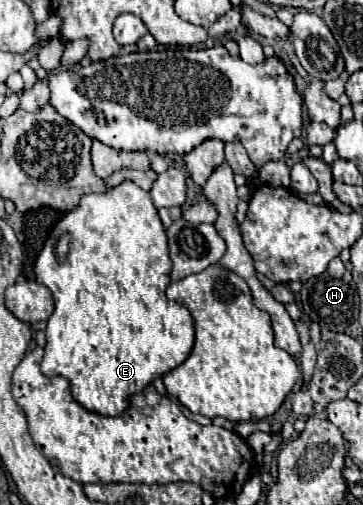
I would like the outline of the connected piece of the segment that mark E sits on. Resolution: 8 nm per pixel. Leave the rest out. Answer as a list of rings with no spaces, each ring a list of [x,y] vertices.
[[[124,180],[122,184],[110,188],[108,192],[100,192],[100,194],[86,194],[82,196],[82,200],[78,202],[78,208],[66,212],[56,226],[52,228],[50,236],[44,242],[42,252],[36,258],[34,264],[34,274],[36,274],[36,282],[44,284],[54,298],[54,312],[48,318],[48,328],[46,328],[46,346],[44,346],[44,358],[42,358],[42,374],[44,376],[64,376],[70,380],[72,384],[72,392],[74,398],[90,412],[96,414],[104,414],[104,416],[118,416],[126,410],[128,406],[128,396],[140,392],[144,386],[148,386],[156,376],[164,376],[164,372],[176,368],[178,364],[182,364],[194,344],[194,322],[190,312],[178,304],[178,302],[166,302],[166,286],[170,284],[170,270],[172,270],[172,260],[168,256],[167,235],[158,210],[152,204],[150,192],[142,190],[140,186],[136,186],[132,180]]]

